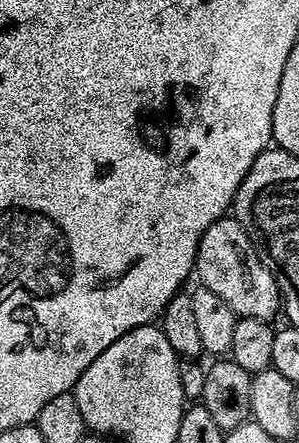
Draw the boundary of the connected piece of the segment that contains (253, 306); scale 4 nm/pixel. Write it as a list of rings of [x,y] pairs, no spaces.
[[[228,219],[210,224],[196,240],[192,252],[191,283],[210,296],[233,320],[246,320],[251,326],[268,330],[278,327],[282,319],[279,293],[269,269],[251,254],[245,237]]]

